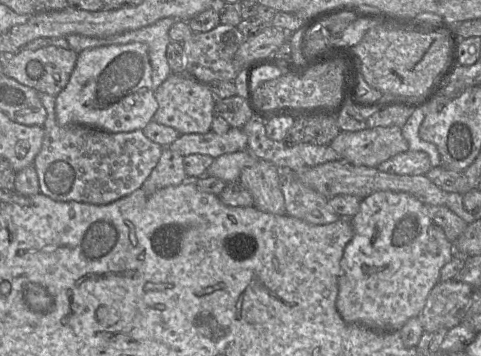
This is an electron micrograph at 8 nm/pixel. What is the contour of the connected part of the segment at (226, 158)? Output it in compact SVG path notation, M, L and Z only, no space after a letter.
M248 148L234 153L224 154L214 159L203 176L217 177L224 182L239 181L241 171L258 161L258 157Z

